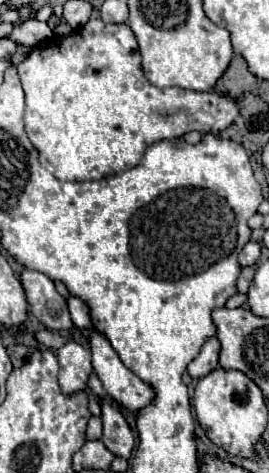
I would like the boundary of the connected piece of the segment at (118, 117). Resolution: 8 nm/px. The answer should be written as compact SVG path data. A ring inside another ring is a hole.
M90 19L70 35L54 37L38 45L20 65L18 75L26 93L26 133L40 153L40 163L60 181L96 181L132 169L148 145L182 137L188 131L220 133L238 115L238 105L214 91L198 93L180 87L154 87L140 65L140 49L134 31L126 23L104 23Z

